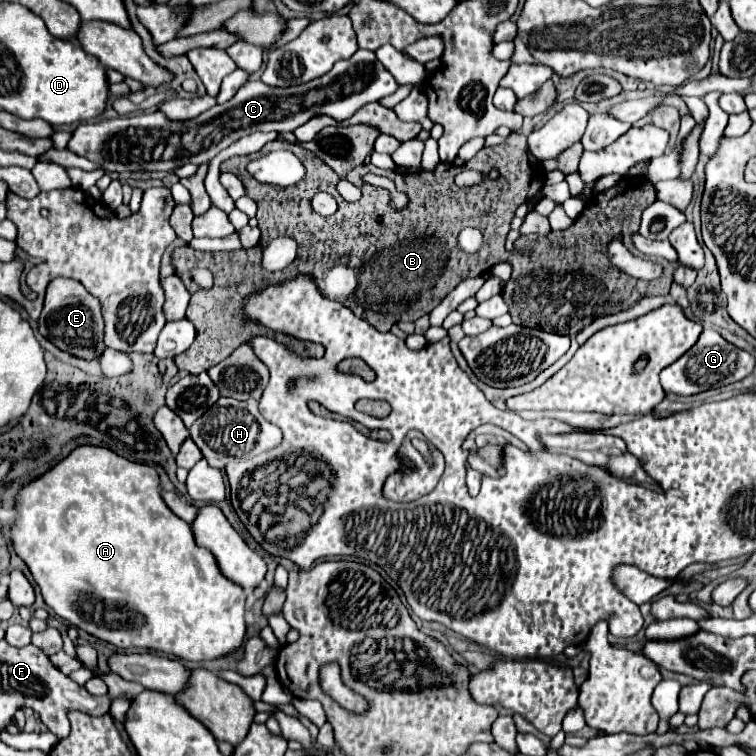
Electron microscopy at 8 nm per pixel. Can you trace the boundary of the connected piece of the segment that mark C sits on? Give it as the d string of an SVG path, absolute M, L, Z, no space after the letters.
M359 49L351 59L337 61L329 73L303 85L269 87L263 81L249 79L231 101L215 105L189 121L171 121L165 113L155 111L149 115L131 115L95 123L81 123L75 129L67 149L101 163L109 173L139 169L167 171L169 161L175 161L177 165L201 165L211 161L219 151L227 149L241 137L251 135L255 131L295 131L299 125L307 123L311 117L317 115L327 115L335 121L345 121L355 115L355 111L363 105L391 95L393 91L397 91L397 87L399 85L395 85L395 79L379 63L375 53Z

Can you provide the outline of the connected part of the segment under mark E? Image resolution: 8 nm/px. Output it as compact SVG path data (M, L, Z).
M53 279L47 287L45 307L39 317L39 333L49 339L55 347L61 351L67 351L73 357L79 359L99 359L103 351L107 349L103 343L103 317L101 317L101 305L99 301L89 295L83 285L75 279Z

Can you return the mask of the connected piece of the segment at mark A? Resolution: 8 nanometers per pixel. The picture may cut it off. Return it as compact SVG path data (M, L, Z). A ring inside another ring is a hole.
M83 445L77 447L67 459L63 459L59 465L55 465L55 469L47 471L43 477L39 477L37 481L33 481L31 485L23 487L23 491L17 497L17 521L11 527L11 539L13 539L13 549L15 553L27 563L35 583L41 589L41 595L45 599L45 603L65 621L69 621L71 625L87 631L89 635L113 643L117 647L141 647L141 649L153 649L153 651L161 651L167 655L175 655L179 659L187 659L187 661L209 661L209 659L219 659L219 657L227 657L231 653L235 653L245 639L245 591L235 585L231 579L223 577L217 559L213 557L213 553L209 553L209 549L197 547L195 545L195 537L191 533L191 525L185 523L183 519L179 519L161 499L161 491L159 491L159 475L153 467L149 465L141 465L141 463L131 463L123 457L119 457L117 453L113 453L111 449L105 447L91 447L91 445Z

